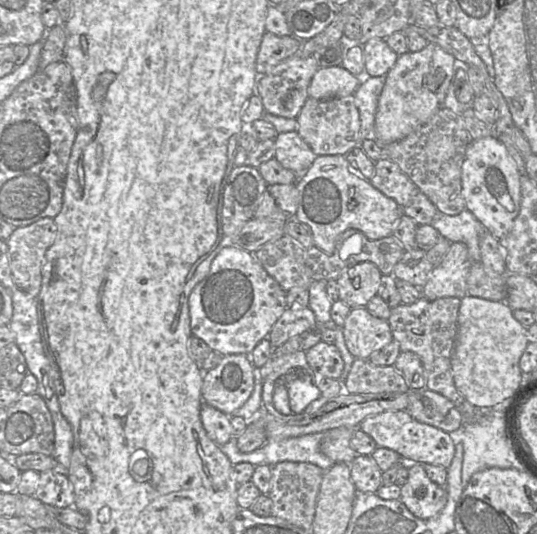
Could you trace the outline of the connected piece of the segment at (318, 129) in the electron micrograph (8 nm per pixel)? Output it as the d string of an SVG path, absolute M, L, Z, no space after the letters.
M354 94L345 97L317 100L308 98L297 118L297 132L317 156L342 155L360 146L360 115Z

